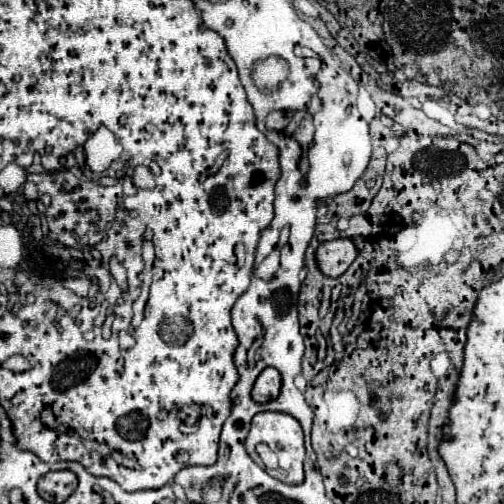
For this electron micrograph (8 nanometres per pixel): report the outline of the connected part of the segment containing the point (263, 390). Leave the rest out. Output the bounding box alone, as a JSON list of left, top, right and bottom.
[252,368,282,402]

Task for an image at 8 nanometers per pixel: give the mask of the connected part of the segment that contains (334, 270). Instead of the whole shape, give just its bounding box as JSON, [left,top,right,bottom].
[316,238,358,276]

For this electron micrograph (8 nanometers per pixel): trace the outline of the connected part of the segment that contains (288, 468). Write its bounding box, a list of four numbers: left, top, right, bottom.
[246,412,304,484]

